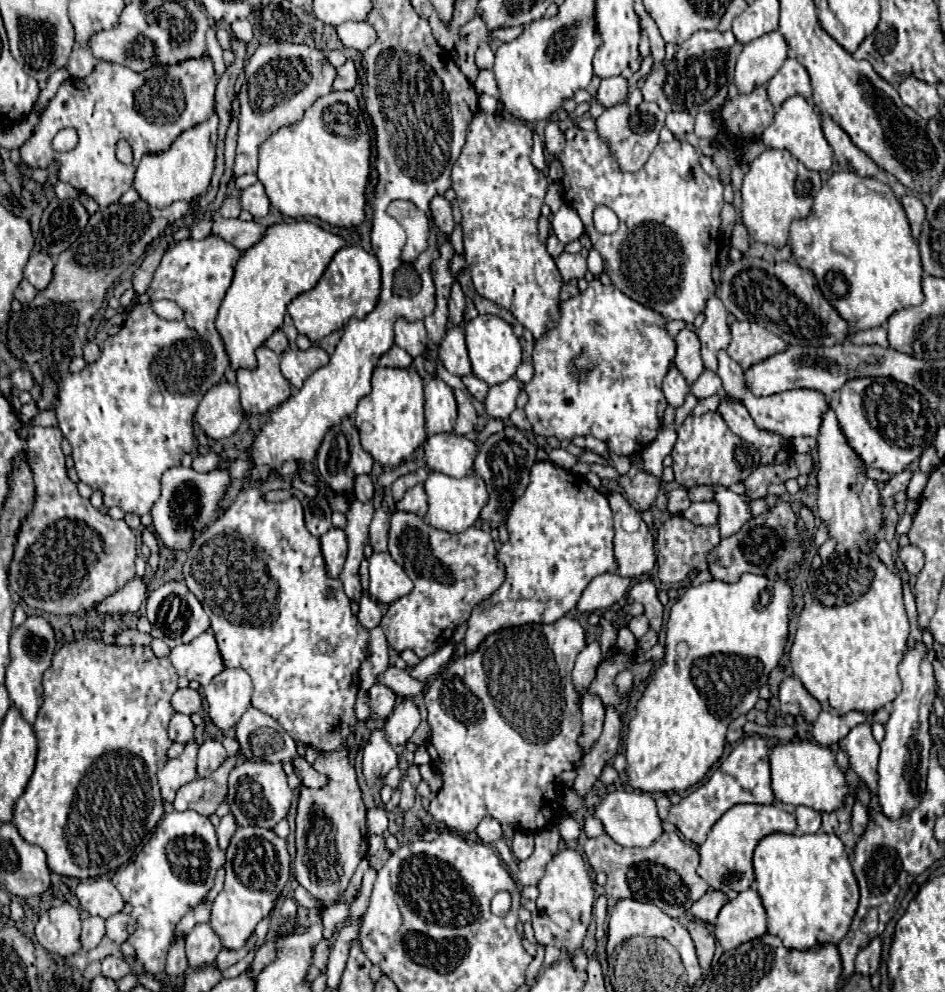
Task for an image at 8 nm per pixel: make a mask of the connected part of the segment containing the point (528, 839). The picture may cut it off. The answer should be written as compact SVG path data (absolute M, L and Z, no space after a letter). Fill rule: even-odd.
M517 830L517 832L515 832L515 836L513 836L511 850L513 850L513 854L515 854L515 858L517 858L517 860L529 858L529 856L533 854L533 832Z

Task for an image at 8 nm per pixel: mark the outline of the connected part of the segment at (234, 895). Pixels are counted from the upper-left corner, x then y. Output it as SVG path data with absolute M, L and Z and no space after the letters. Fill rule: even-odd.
M257 826L237 828L227 848L225 872L227 872L225 886L213 902L209 924L215 930L215 934L219 934L223 948L239 950L253 934L257 922L271 912L281 888L289 878L291 870L289 870L287 842L279 838L273 830Z

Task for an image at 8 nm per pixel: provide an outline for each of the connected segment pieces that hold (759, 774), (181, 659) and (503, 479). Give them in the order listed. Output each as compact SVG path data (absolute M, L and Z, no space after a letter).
M745 738L733 750L751 750L751 758L725 758L717 772L711 774L695 792L685 796L679 804L671 806L667 822L673 824L689 842L701 846L707 838L709 828L735 804L775 804L771 790L771 768L769 768L769 746L763 738Z
M211 630L203 632L189 644L173 648L169 658L179 676L185 676L187 680L197 680L201 688L205 688L219 672L225 670Z
M505 420L507 428L503 432L491 434L481 446L479 454L475 458L475 472L485 480L487 492L489 492L489 504L481 512L481 522L489 522L493 526L493 538L497 538L497 526L505 524L507 508L523 494L529 482L529 470L535 464L535 452L537 446L529 440L529 436L515 428L509 420Z

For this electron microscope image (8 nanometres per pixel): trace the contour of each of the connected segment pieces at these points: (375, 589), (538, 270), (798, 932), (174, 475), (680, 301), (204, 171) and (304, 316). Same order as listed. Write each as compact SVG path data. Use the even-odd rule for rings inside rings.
M375 552L369 558L369 594L383 602L391 604L413 590L411 578L405 574L389 552Z
M479 110L467 130L467 142L459 160L453 166L451 180L463 214L461 226L465 242L465 260L469 264L477 294L511 310L511 314L527 330L531 330L535 340L539 340L559 322L559 292L563 280L553 258L545 250L545 244L541 244L537 236L537 220L541 216L541 206L547 192L547 178L531 164L531 150L533 132L529 126L525 126L525 122Z
M825 832L805 836L769 834L757 844L753 854L753 866L755 866L757 892L767 910L769 932L773 936L779 936L783 946L793 950L811 950L819 944L837 946L841 938L845 938L859 904L859 886L851 870L845 846L835 834Z
M183 466L169 468L161 478L161 498L155 502L155 506L151 510L155 534L163 540L163 544L173 550L187 548L193 534L207 528L227 484L229 484L227 470L199 474L199 472L195 472L191 468L183 468Z
M579 130L577 136L567 142L557 160L563 166L565 202L579 214L585 226L585 234L591 238L593 248L601 254L605 272L609 274L611 282L635 302L659 312L665 320L685 320L687 324L693 324L697 314L703 312L707 298L715 294L711 270L719 254L719 214L723 208L723 184L703 172L695 148L689 142L681 140L659 142L641 170L623 174L619 166L615 166L615 156L611 150L607 150L607 142L599 138L597 130ZM688 171L693 174L691 180L685 180ZM597 206L607 206L617 214L617 232L601 234L593 228L591 216Z
M213 114L209 120L203 124L197 124L189 130L185 130L167 152L163 154L145 154L135 176L135 188L141 194L149 206L169 206L175 200L185 200L191 202L199 196L203 196L211 184L213 170L215 170L215 144L213 144L213 132L217 132L219 120L217 114ZM141 174L145 176L155 176L155 182L149 178L139 178Z
M345 246L341 248L325 274L317 282L317 286L309 292L299 294L289 306L287 312L293 318L299 334L305 334L311 342L323 340L327 334L341 330L351 318L365 318L379 302L381 294L381 270L379 262L373 254L365 252L361 246Z

